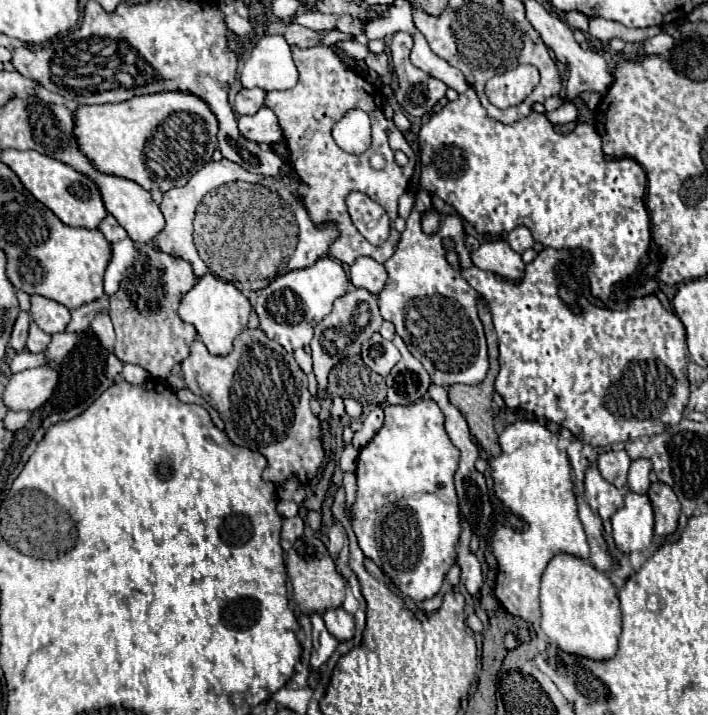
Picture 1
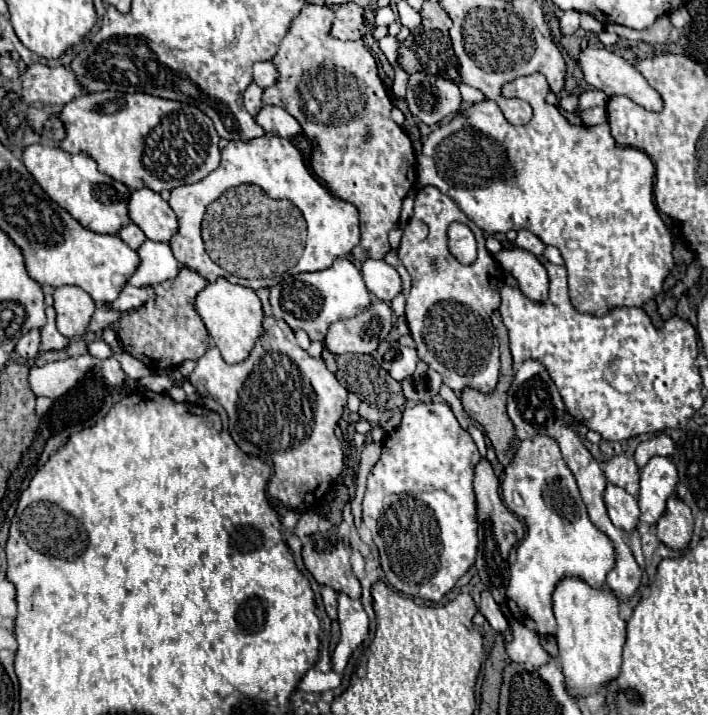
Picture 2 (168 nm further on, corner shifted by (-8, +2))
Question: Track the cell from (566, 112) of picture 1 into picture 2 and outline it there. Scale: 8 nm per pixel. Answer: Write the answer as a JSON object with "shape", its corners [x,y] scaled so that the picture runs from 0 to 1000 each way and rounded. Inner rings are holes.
{"shape":[[[829,126],[818,134],[818,151],[838,151],[838,148],[855,148],[860,140],[857,131],[852,131],[849,126]]]}

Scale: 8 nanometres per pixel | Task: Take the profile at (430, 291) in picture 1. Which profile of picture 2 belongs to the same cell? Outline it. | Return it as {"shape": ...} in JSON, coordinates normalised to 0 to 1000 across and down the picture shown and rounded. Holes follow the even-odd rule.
{"shape":[[[600,260],[586,274],[583,302],[569,322],[561,355],[581,386],[572,445],[581,470],[589,478],[592,501],[620,520],[626,534],[643,551],[651,551],[657,543],[671,543],[682,551],[696,548],[705,531],[708,506],[694,439],[708,425],[702,400],[710,394],[710,378],[685,347],[685,327],[634,274],[623,271],[614,260]],[[637,310],[662,316],[674,333],[674,364],[662,372],[645,366],[634,352],[631,319]]]}

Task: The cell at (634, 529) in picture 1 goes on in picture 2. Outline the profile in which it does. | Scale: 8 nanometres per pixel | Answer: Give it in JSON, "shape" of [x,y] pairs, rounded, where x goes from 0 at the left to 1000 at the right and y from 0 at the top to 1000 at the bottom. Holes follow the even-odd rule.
{"shape":[[[922,638],[905,655],[905,688],[903,688],[903,710],[905,730],[925,733],[931,722],[939,716],[939,702],[953,691],[953,680],[959,674],[956,655],[942,638]]]}

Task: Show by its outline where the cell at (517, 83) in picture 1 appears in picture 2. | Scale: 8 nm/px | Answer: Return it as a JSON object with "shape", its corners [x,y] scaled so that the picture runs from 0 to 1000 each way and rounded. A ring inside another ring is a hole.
{"shape":[[[754,102],[737,108],[716,117],[710,131],[747,143],[749,130],[753,162],[747,173],[722,176],[694,140],[668,145],[603,190],[589,218],[589,260],[620,263],[688,327],[713,327],[742,319],[761,330],[767,341],[790,347],[804,383],[806,422],[818,436],[852,442],[869,428],[905,428],[917,422],[934,411],[936,394],[953,372],[948,355],[953,336],[959,338],[959,330],[951,330],[922,283],[925,238],[919,221],[905,210],[874,207],[863,190],[860,173],[838,179],[804,173],[787,148],[773,145],[770,136],[777,124],[770,106]],[[733,112],[760,126],[753,129],[749,122],[733,120]]]}

